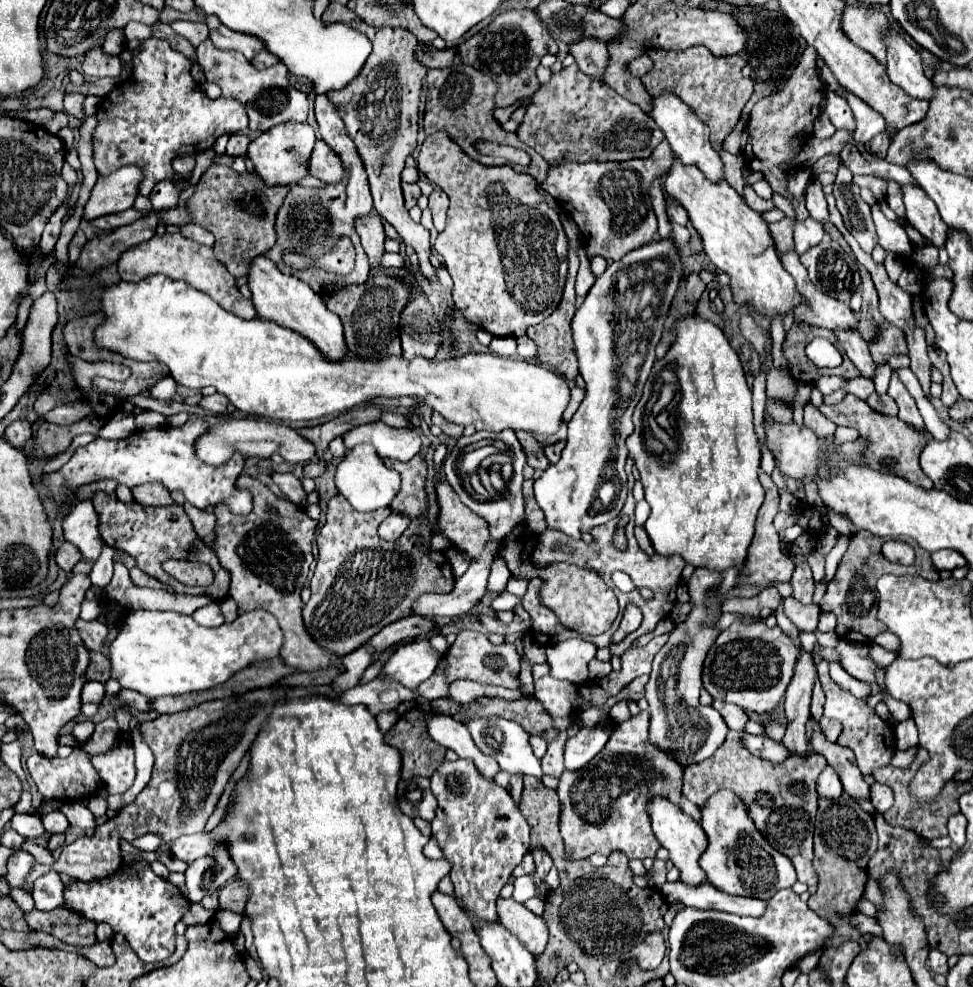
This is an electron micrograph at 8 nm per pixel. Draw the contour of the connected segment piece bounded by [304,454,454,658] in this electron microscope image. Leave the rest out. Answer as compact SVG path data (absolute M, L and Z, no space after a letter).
M416 454L410 462L384 462L402 476L402 488L392 500L390 508L412 516L412 522L402 538L396 542L384 542L378 538L378 526L390 514L390 508L358 512L342 494L330 500L326 524L316 538L318 564L310 580L312 598L304 606L304 626L318 646L330 650L338 658L364 646L368 638L378 634L384 626L412 616L412 602L416 602L420 594L448 594L454 588L454 574L446 574L448 564L440 564L436 558L426 556L420 550L420 542L412 538L414 534L428 538L434 532L430 526L418 522L418 516L426 510L424 458Z

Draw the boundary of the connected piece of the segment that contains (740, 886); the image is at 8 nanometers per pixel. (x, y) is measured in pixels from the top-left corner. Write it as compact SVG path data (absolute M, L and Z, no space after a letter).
M722 790L710 796L700 812L702 828L708 836L708 848L700 856L700 866L704 868L712 886L732 896L768 900L778 890L790 888L796 882L796 872L790 858L776 852L768 842L764 842L762 834L754 828L744 804L734 792Z

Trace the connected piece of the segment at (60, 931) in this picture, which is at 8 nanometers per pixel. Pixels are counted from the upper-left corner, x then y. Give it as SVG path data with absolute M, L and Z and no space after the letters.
M58 906L52 912L30 910L24 912L24 920L30 926L30 930L44 930L76 948L96 944L96 922L78 916L74 910L68 910L66 906Z

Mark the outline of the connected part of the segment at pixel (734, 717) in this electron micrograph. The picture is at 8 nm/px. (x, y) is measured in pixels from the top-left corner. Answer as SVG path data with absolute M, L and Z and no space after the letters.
M714 700L712 706L722 714L722 718L726 720L726 726L728 726L730 730L742 732L742 730L746 728L746 724L748 724L750 718L748 718L748 714L746 714L740 706L728 704L728 702L718 702L718 700Z

